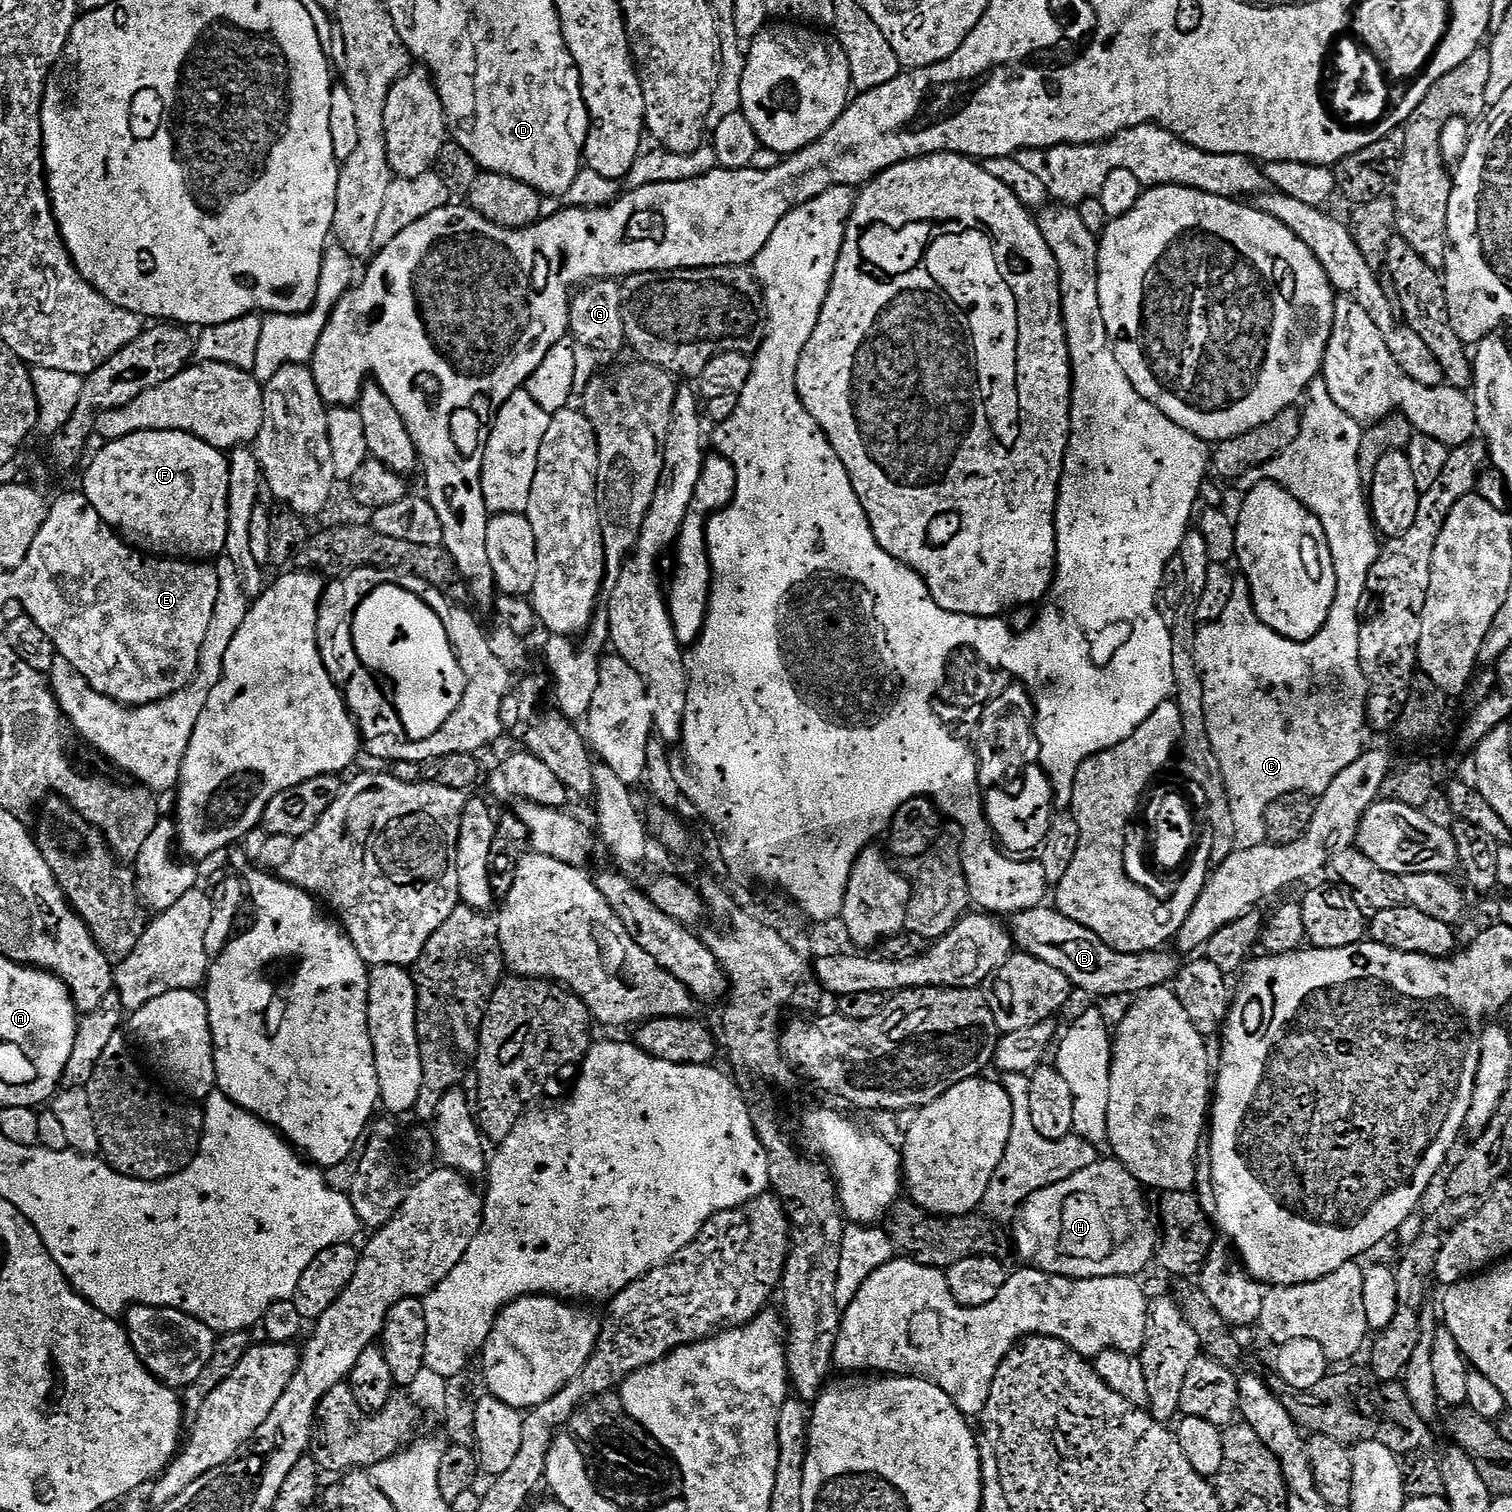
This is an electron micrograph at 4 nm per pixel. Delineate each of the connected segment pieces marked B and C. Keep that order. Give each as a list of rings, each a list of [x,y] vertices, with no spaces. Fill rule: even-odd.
[[[1041,906],[1039,908],[1027,908],[1025,912],[1015,913],[1013,924],[1010,924],[1010,931],[1014,937],[1015,943],[1020,944],[1025,953],[1040,960],[1044,964],[1054,966],[1061,977],[1069,985],[1081,988],[1084,992],[1093,992],[1096,996],[1128,996],[1139,994],[1150,988],[1163,988],[1171,985],[1179,974],[1182,967],[1182,960],[1175,951],[1153,950],[1151,952],[1119,952],[1114,950],[1098,934],[1091,932],[1086,926],[1066,918],[1062,913],[1052,906]]]
[[[1317,378],[1309,384],[1306,400],[1309,400],[1308,409],[1306,407],[1303,409],[1300,418],[1302,430],[1298,434],[1298,438],[1294,438],[1294,446],[1290,446],[1290,450],[1286,450],[1281,456],[1275,456],[1270,463],[1264,465],[1262,475],[1264,475],[1263,479],[1265,481],[1280,484],[1291,496],[1298,498],[1298,502],[1302,502],[1307,506],[1322,522],[1328,543],[1332,545],[1332,557],[1336,567],[1336,597],[1334,598],[1334,606],[1330,606],[1330,614],[1326,618],[1322,630],[1318,630],[1318,634],[1314,638],[1309,640],[1291,640],[1274,630],[1270,630],[1270,626],[1266,626],[1260,621],[1252,605],[1252,595],[1250,594],[1250,586],[1247,580],[1237,578],[1234,582],[1234,594],[1230,594],[1230,602],[1226,602],[1223,612],[1220,613],[1218,618],[1207,621],[1196,634],[1194,651],[1197,666],[1204,681],[1204,714],[1206,716],[1206,730],[1208,731],[1208,747],[1211,754],[1216,755],[1215,767],[1222,774],[1226,790],[1228,791],[1230,814],[1234,818],[1234,844],[1236,848],[1253,848],[1265,843],[1266,826],[1264,825],[1264,815],[1270,806],[1270,802],[1274,802],[1291,792],[1306,792],[1313,798],[1319,798],[1330,786],[1330,782],[1334,782],[1334,778],[1338,778],[1338,774],[1342,774],[1342,770],[1346,770],[1346,766],[1350,766],[1350,762],[1357,760],[1361,752],[1365,751],[1366,748],[1366,743],[1364,744],[1364,728],[1366,729],[1366,717],[1368,715],[1366,710],[1368,680],[1364,677],[1364,671],[1360,665],[1358,634],[1360,633],[1360,625],[1362,623],[1362,605],[1366,600],[1366,578],[1370,574],[1370,566],[1374,566],[1374,562],[1378,558],[1382,544],[1378,539],[1377,529],[1372,522],[1370,504],[1366,499],[1366,484],[1365,481],[1361,480],[1360,471],[1358,470],[1358,450],[1362,446],[1364,432],[1362,431],[1361,421],[1355,420],[1350,414],[1346,414],[1346,410],[1342,410],[1342,406],[1338,406],[1338,402],[1332,400],[1330,390],[1322,378]]]

